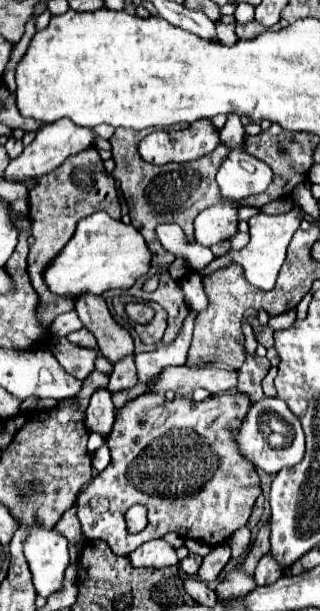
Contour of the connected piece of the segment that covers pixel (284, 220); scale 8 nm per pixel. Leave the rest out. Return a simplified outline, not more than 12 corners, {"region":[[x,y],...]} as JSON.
{"region":[[304,211],[250,217],[250,243],[216,257],[198,275],[238,263],[272,289]]}

